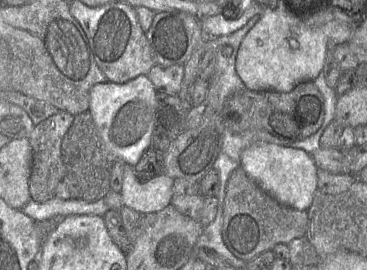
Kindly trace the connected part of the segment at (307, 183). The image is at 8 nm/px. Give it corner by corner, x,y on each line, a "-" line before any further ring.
255,142
243,150
239,167
280,204
307,211
317,188
317,170
312,156
300,149

